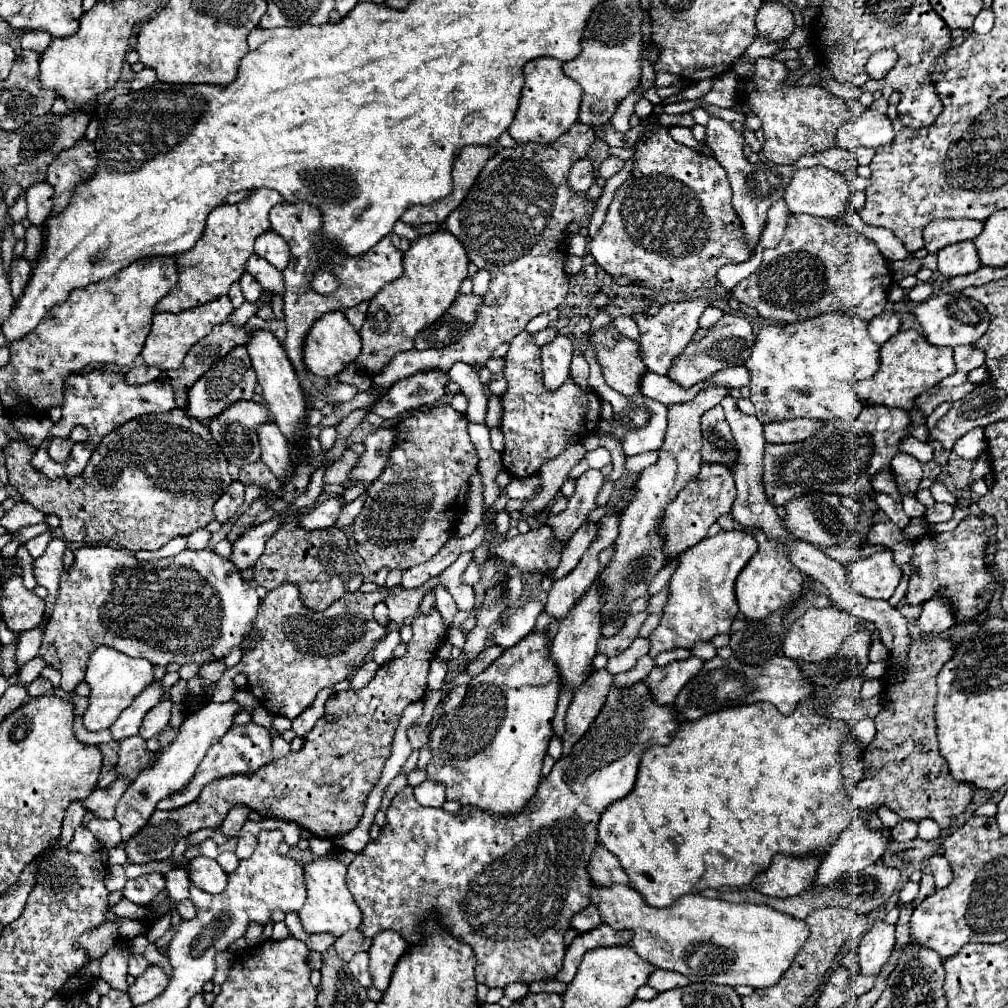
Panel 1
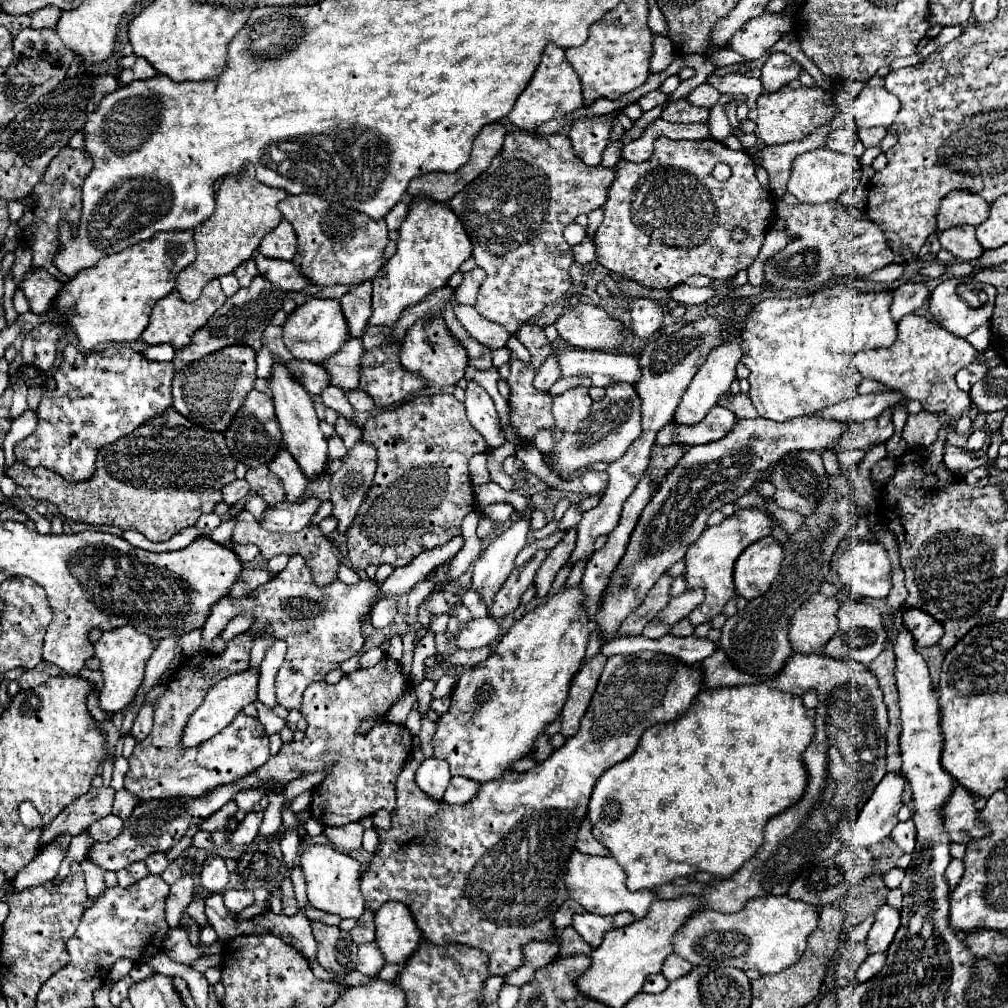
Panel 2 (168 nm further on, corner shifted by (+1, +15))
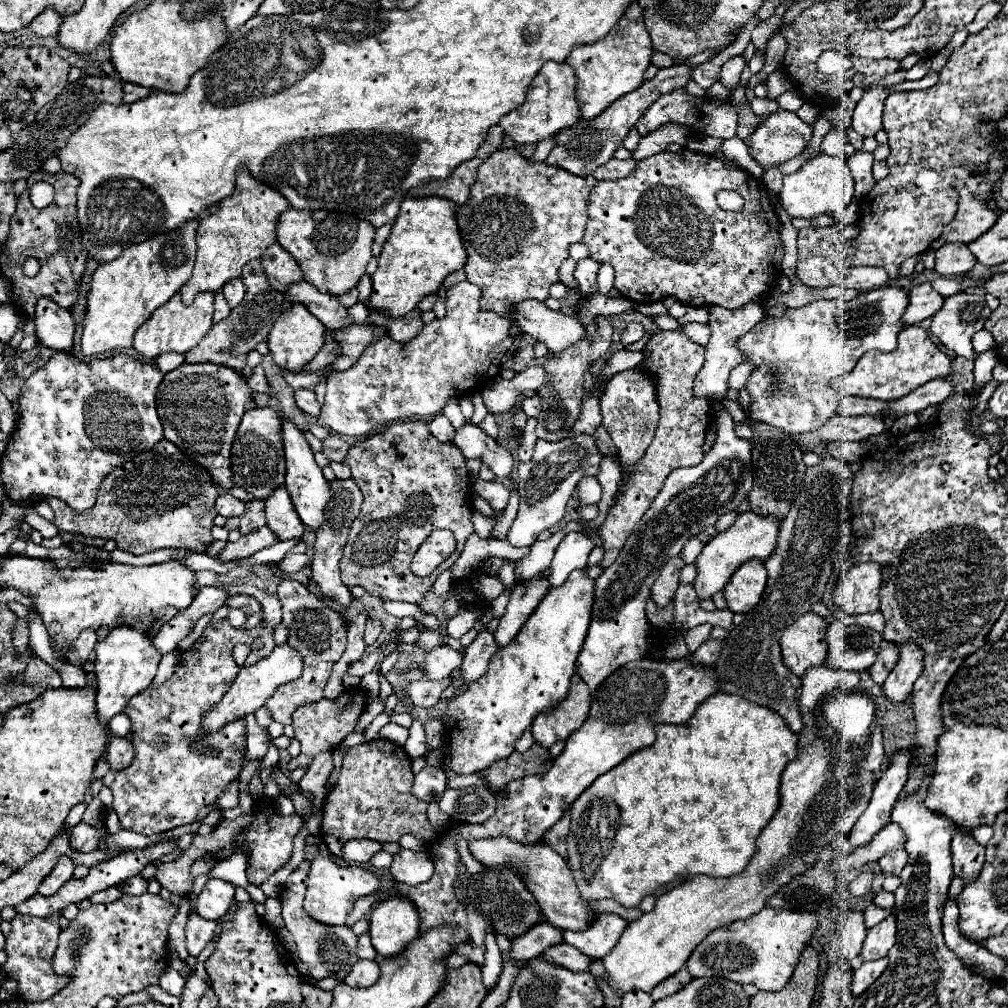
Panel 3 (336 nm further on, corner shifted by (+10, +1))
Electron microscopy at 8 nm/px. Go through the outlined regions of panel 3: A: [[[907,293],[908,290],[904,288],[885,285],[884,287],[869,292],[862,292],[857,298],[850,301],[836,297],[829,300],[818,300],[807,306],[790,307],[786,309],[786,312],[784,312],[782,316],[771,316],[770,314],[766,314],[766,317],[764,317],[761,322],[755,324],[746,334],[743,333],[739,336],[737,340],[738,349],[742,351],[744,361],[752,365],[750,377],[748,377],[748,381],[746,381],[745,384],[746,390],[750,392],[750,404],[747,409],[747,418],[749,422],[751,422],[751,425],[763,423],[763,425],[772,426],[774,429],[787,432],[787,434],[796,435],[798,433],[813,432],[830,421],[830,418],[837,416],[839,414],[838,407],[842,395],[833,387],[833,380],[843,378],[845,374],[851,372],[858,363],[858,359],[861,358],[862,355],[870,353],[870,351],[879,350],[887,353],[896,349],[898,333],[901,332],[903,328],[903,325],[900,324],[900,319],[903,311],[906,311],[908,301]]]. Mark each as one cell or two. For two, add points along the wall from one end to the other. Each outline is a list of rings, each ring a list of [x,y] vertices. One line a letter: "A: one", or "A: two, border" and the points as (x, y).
A: one

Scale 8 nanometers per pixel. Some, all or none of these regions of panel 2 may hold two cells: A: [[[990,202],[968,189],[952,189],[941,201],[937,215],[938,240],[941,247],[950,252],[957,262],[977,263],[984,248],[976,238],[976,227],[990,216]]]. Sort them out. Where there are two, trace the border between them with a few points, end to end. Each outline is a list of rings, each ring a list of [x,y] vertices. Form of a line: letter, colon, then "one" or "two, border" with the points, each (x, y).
A: two, border (975, 227), (970, 224), (960, 224), (938, 232)

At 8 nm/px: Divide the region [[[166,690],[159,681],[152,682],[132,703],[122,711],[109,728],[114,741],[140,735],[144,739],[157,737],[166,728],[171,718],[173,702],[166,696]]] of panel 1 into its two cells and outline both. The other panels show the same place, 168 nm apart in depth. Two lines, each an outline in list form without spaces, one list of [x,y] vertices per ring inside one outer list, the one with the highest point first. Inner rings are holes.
[[[159,681],[152,682],[150,687],[145,688],[140,695],[137,695],[129,707],[122,711],[116,722],[109,728],[112,732],[112,739],[120,742],[139,735],[144,715],[147,711],[152,710],[152,707],[158,705],[160,700],[166,697],[166,693]]]
[[[166,696],[158,705],[152,707],[152,710],[147,711],[142,720],[139,735],[147,740],[157,737],[169,722],[172,707],[173,702]]]

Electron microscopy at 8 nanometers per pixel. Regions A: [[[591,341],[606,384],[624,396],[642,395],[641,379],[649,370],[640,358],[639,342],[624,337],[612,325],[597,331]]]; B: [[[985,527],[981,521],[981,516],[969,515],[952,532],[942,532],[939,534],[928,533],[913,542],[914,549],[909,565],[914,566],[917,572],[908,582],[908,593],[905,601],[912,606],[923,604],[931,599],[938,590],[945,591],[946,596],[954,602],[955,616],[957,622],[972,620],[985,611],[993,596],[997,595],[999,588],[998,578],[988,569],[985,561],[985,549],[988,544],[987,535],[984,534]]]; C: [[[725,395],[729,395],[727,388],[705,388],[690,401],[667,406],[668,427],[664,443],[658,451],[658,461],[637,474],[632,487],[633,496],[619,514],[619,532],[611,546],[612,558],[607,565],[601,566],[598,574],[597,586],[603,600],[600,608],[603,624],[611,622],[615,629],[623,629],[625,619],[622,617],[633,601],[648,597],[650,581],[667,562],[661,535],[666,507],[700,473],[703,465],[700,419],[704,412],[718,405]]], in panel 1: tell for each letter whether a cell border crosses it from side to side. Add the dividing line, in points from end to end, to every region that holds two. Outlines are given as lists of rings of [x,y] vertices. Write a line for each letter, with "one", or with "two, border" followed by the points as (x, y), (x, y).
A: one
B: one
C: one

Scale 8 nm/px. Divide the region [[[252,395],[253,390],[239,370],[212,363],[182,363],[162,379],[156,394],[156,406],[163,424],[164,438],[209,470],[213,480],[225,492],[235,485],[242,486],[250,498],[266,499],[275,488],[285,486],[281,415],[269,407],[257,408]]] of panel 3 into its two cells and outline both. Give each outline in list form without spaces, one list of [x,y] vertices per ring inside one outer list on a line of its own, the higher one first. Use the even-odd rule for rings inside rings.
[[[182,363],[168,372],[158,386],[156,406],[164,438],[209,470],[225,492],[235,486],[230,456],[245,410],[256,407],[252,395],[253,390],[241,371],[212,363]]]
[[[269,407],[245,410],[231,451],[234,484],[242,486],[250,498],[266,499],[279,486],[285,486],[286,464],[281,435],[281,415]]]

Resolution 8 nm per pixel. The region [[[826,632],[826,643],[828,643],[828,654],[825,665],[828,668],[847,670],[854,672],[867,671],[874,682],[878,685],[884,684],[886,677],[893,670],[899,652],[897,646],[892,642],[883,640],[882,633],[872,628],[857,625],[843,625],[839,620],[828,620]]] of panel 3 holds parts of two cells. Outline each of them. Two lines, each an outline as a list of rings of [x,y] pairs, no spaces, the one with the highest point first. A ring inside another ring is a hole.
[[[836,619],[828,623],[825,665],[837,670],[868,671],[880,651],[882,633],[865,626],[843,625]]]
[[[883,640],[880,651],[876,655],[876,661],[867,671],[874,682],[878,683],[878,685],[884,684],[886,677],[889,676],[890,671],[893,670],[897,662],[898,655],[897,646],[892,642],[888,643],[887,640]]]

